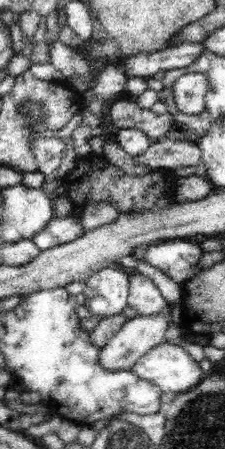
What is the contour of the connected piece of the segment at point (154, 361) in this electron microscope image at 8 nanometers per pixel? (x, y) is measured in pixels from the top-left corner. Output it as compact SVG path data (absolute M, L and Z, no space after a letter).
M168 342L148 350L130 370L165 394L187 392L206 377L189 352Z

